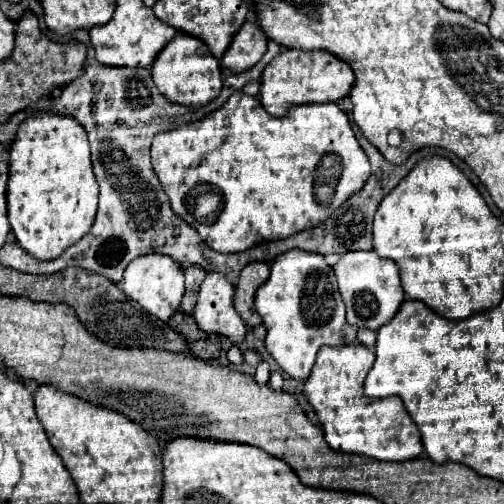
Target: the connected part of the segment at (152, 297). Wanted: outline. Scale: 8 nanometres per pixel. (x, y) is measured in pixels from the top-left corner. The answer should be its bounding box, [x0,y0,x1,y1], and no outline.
[120,254,184,322]

